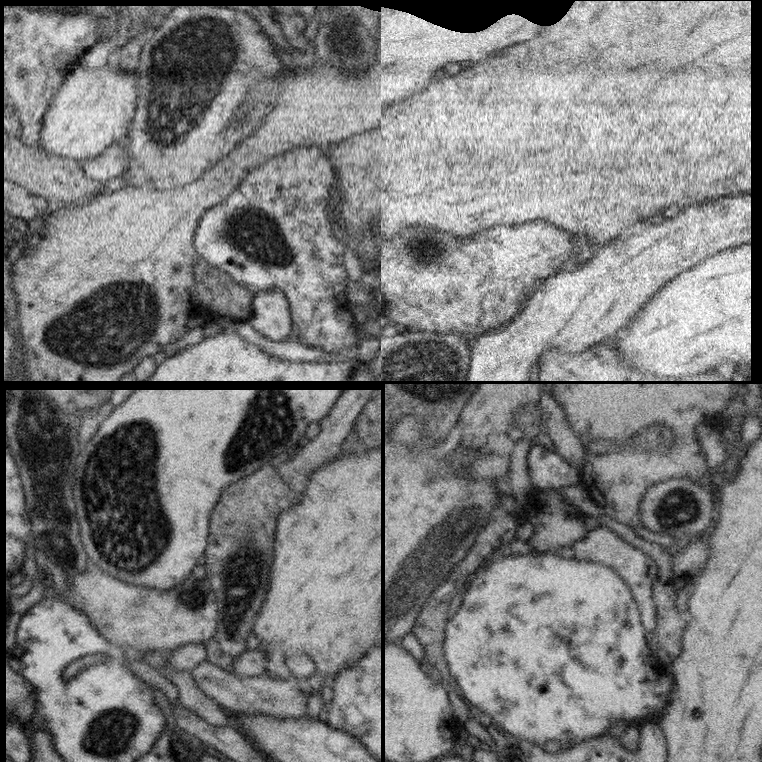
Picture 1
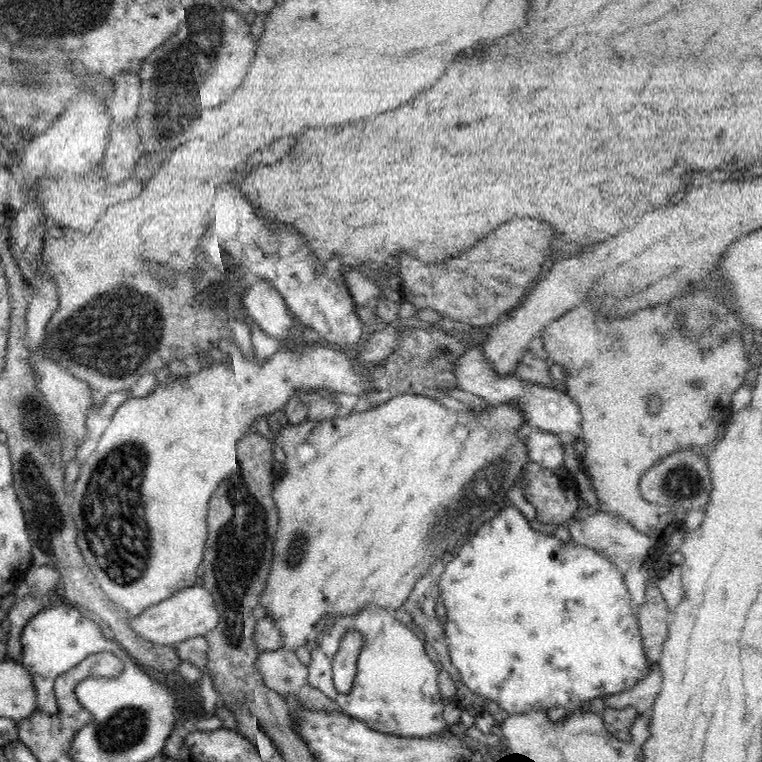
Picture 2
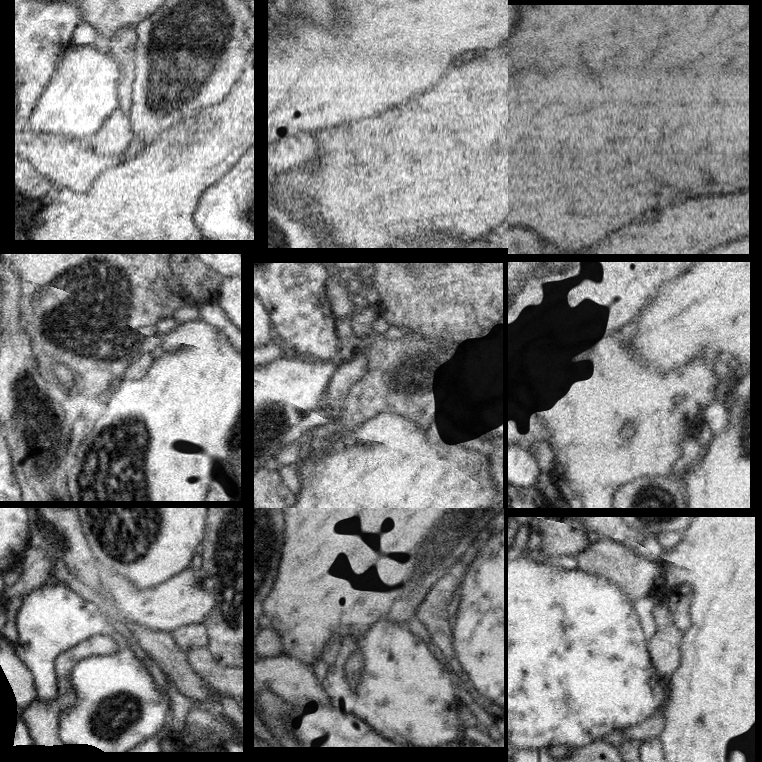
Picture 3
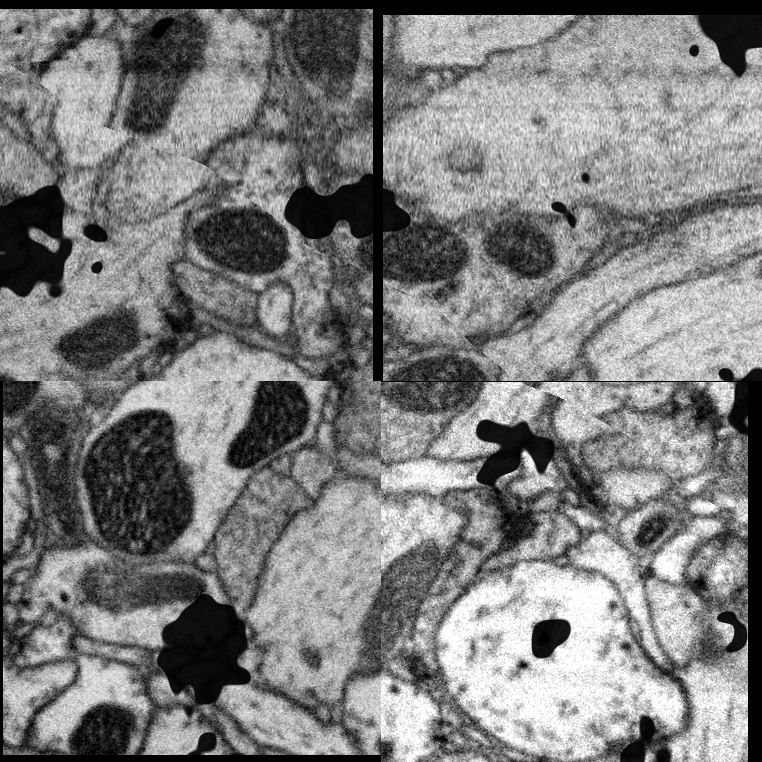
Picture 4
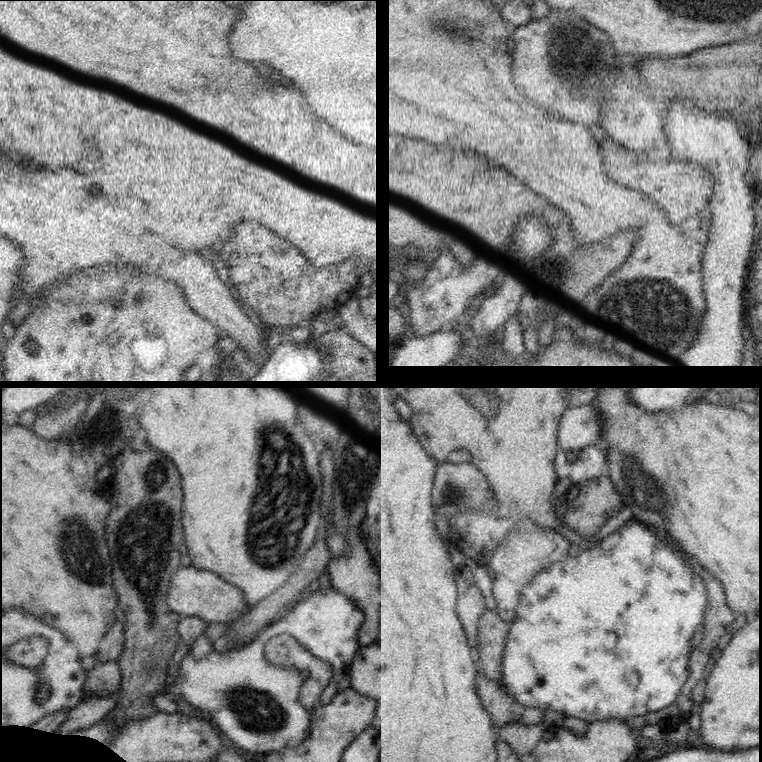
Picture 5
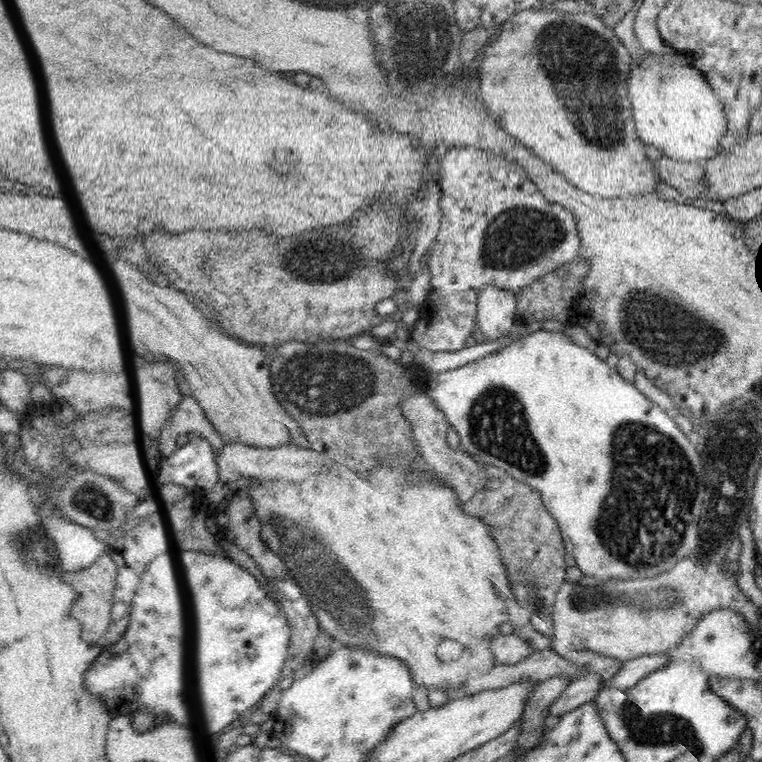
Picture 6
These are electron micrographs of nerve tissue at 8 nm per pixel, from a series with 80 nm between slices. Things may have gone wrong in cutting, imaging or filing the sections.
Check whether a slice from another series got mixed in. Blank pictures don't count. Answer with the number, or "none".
none

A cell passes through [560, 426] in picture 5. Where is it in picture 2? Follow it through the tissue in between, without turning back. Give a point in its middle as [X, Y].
[547, 409]

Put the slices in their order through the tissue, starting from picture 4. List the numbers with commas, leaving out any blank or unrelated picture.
4, 6, 1, 3, 2, 5

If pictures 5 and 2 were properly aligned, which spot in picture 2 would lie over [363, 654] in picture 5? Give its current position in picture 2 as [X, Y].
[24, 670]

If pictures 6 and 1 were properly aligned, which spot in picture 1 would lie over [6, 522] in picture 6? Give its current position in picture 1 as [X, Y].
[755, 534]

